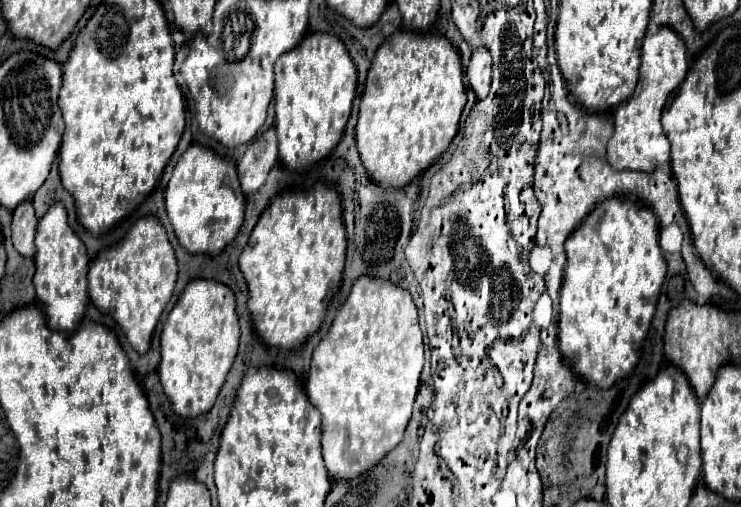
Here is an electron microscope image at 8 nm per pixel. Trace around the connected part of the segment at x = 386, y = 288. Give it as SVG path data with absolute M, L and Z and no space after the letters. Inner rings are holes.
M357 278L349 296L339 306L329 332L321 338L311 358L307 376L307 396L323 416L323 458L335 480L357 478L395 448L411 418L411 408L419 388L423 368L423 340L417 308L407 290L381 278Z

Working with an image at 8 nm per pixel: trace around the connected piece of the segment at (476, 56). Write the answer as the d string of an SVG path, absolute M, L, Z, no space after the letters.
M487 48L473 50L473 58L467 66L467 80L477 98L485 98L491 86L491 54Z

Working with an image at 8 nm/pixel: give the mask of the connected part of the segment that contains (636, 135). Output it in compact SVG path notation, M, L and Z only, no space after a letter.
M661 26L655 34L647 32L641 46L641 66L639 82L629 100L619 104L613 110L615 134L607 144L607 162L615 170L637 170L653 172L659 164L669 162L669 140L661 128L661 108L667 102L669 94L679 88L689 68L687 48L683 38L671 30L671 26Z

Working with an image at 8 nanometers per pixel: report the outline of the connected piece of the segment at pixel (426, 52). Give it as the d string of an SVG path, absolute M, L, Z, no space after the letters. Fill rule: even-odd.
M399 30L383 40L375 52L367 74L365 90L359 104L357 120L357 150L367 174L383 186L401 188L415 180L433 160L437 160L453 140L459 128L459 118L465 108L463 66L457 48L441 34Z

